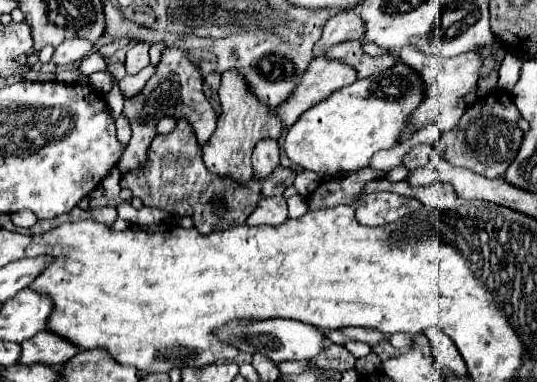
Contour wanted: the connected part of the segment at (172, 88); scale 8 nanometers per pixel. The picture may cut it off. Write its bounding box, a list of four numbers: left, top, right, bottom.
[124,48,218,150]

